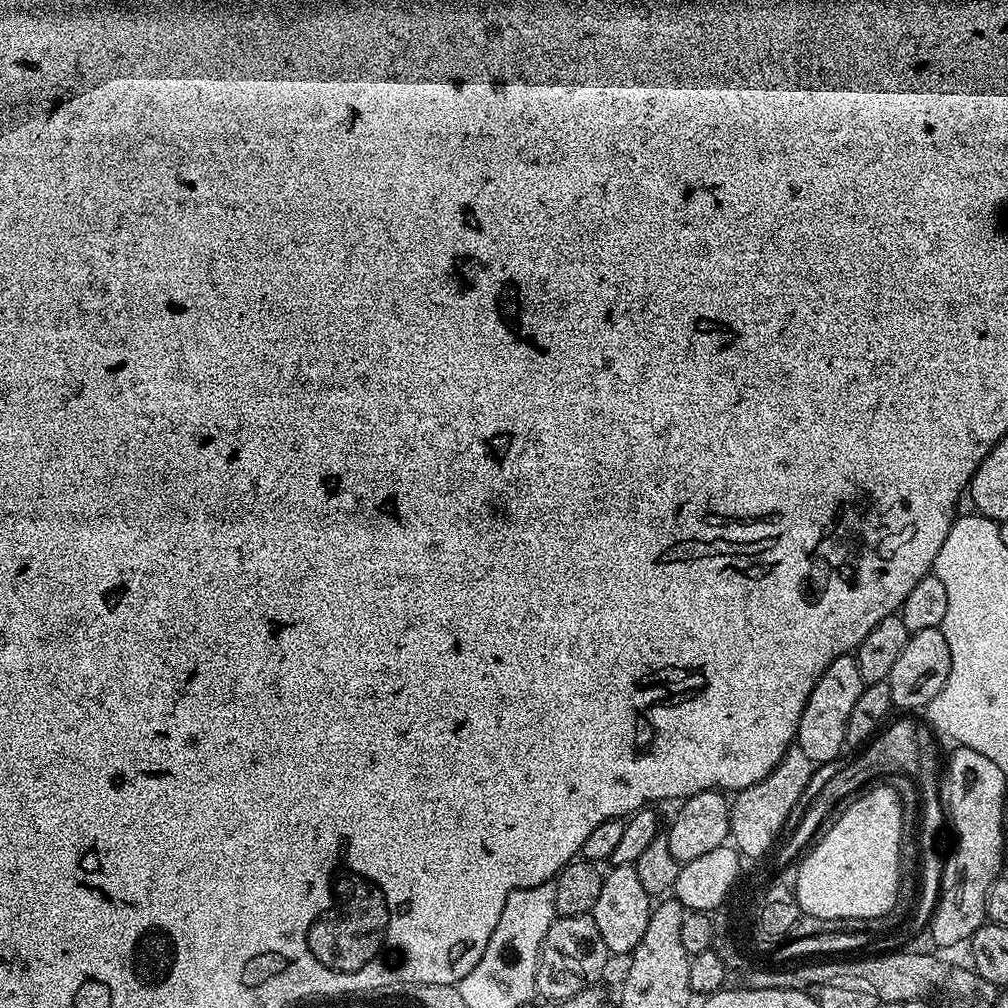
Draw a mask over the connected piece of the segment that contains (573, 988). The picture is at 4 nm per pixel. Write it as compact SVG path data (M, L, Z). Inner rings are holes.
M592 915L557 916L556 921L546 930L546 938L540 947L536 991L545 1001L574 998L582 990L593 987L610 961L606 942L598 934L598 926Z

